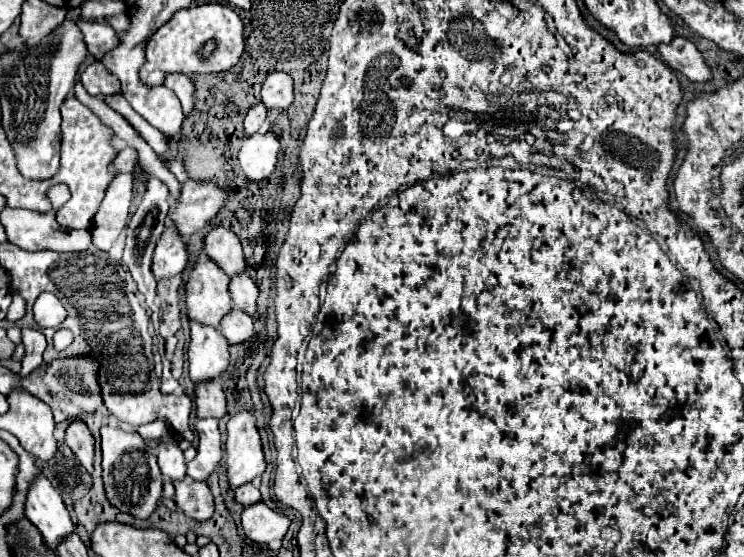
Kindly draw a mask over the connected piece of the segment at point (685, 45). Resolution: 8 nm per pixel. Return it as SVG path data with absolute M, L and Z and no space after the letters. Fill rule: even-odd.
M674 36L672 42L660 44L656 50L670 68L682 72L692 82L706 82L710 78L710 68L704 64L702 54L688 38Z

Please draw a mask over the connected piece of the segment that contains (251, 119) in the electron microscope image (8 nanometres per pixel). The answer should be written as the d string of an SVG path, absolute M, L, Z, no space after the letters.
M256 104L248 110L246 118L244 118L244 132L246 136L252 136L254 132L258 132L258 128L262 126L262 122L266 120L266 108L264 104Z

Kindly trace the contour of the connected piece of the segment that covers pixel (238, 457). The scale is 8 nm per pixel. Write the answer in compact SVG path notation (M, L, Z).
M240 412L226 424L226 466L226 478L232 488L252 482L266 470L252 412Z

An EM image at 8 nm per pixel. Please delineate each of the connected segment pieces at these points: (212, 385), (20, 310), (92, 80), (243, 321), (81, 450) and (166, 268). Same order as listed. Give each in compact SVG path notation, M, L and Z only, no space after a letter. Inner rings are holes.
M218 380L198 382L194 384L196 394L196 414L198 416L214 416L222 418L226 412L226 398Z
M14 294L14 296L12 296L12 304L10 304L10 308L8 308L6 320L8 320L8 322L18 322L18 320L22 320L22 318L24 318L24 300L22 300L18 294Z
M102 62L90 64L80 74L80 82L90 96L112 96L112 90L120 90L120 82L116 80L116 76L110 76Z
M232 308L220 322L220 332L228 338L230 344L244 342L252 336L252 316L244 314L238 308Z
M74 418L66 432L64 432L64 442L70 446L70 450L76 454L76 458L80 460L80 464L92 472L92 462L94 462L94 438L88 430L88 426L80 420Z
M168 228L158 246L154 248L154 256L152 256L152 274L156 278L170 278L176 276L184 270L188 262L186 256L186 246L180 240L180 236L176 236L174 228Z

